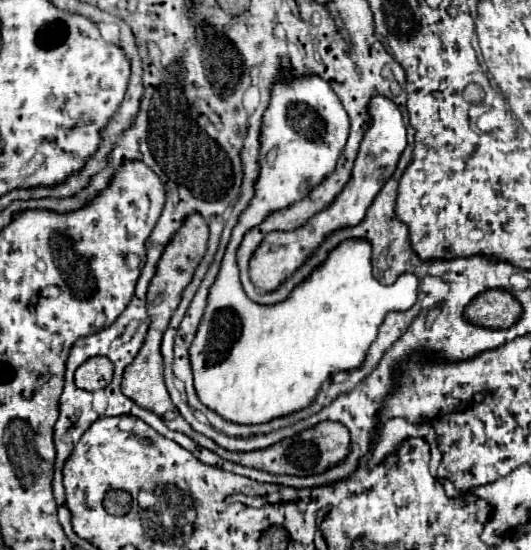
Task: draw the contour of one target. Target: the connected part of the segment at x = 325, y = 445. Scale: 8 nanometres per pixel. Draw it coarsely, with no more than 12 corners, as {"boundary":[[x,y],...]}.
{"boundary":[[179,414],[167,422],[225,460],[273,474],[325,472],[349,454],[349,430],[313,426],[269,450],[231,452]]}

